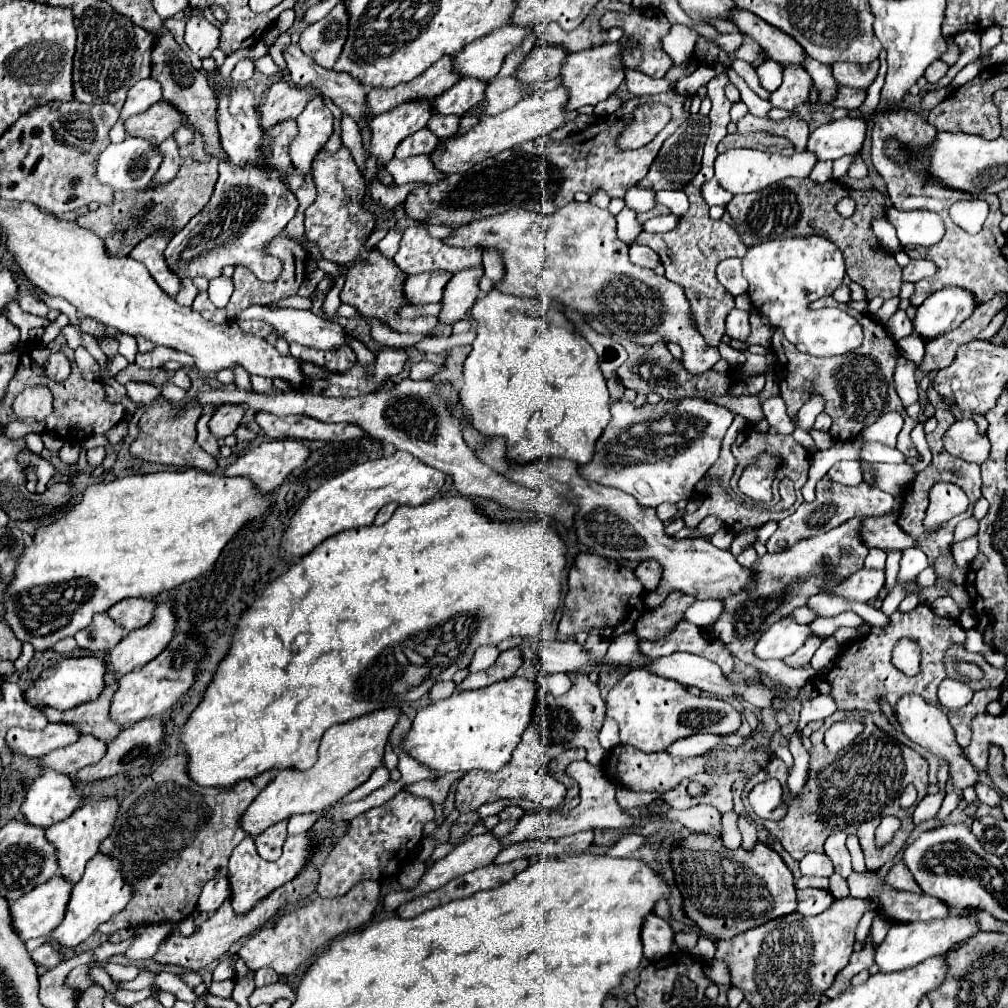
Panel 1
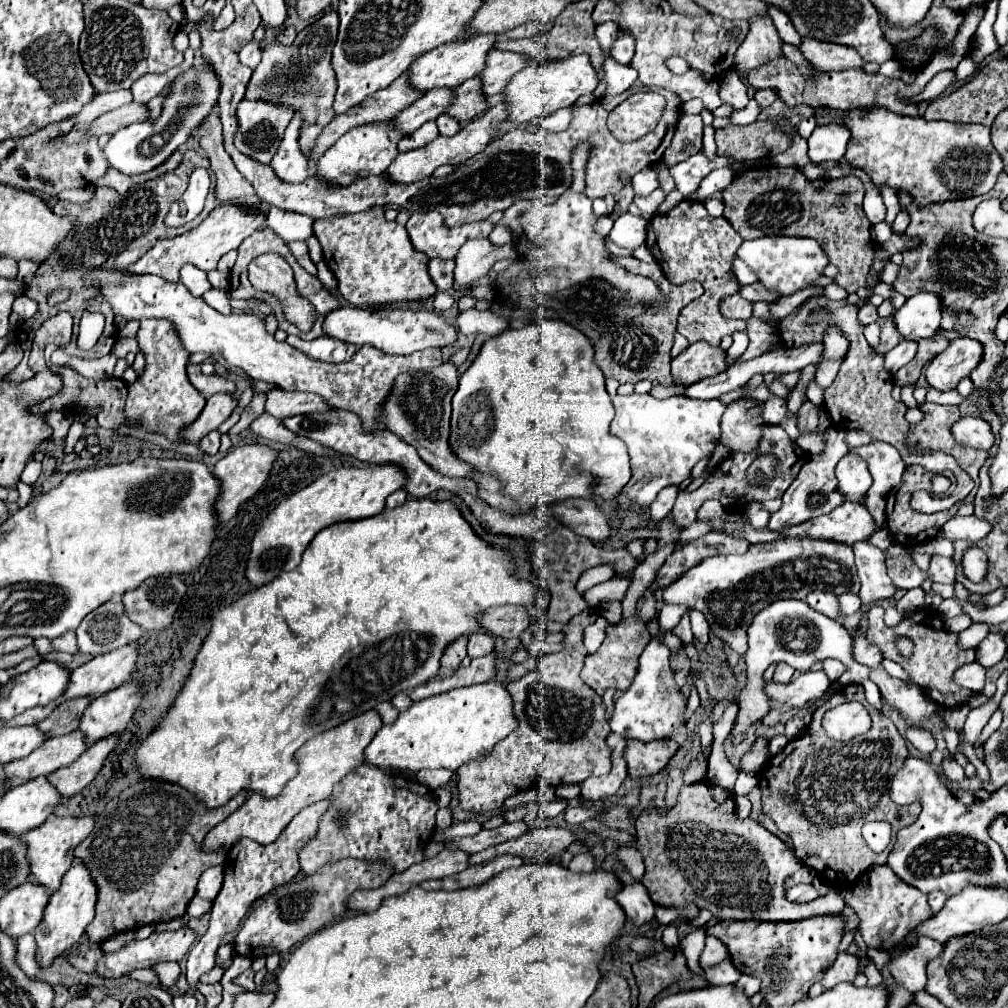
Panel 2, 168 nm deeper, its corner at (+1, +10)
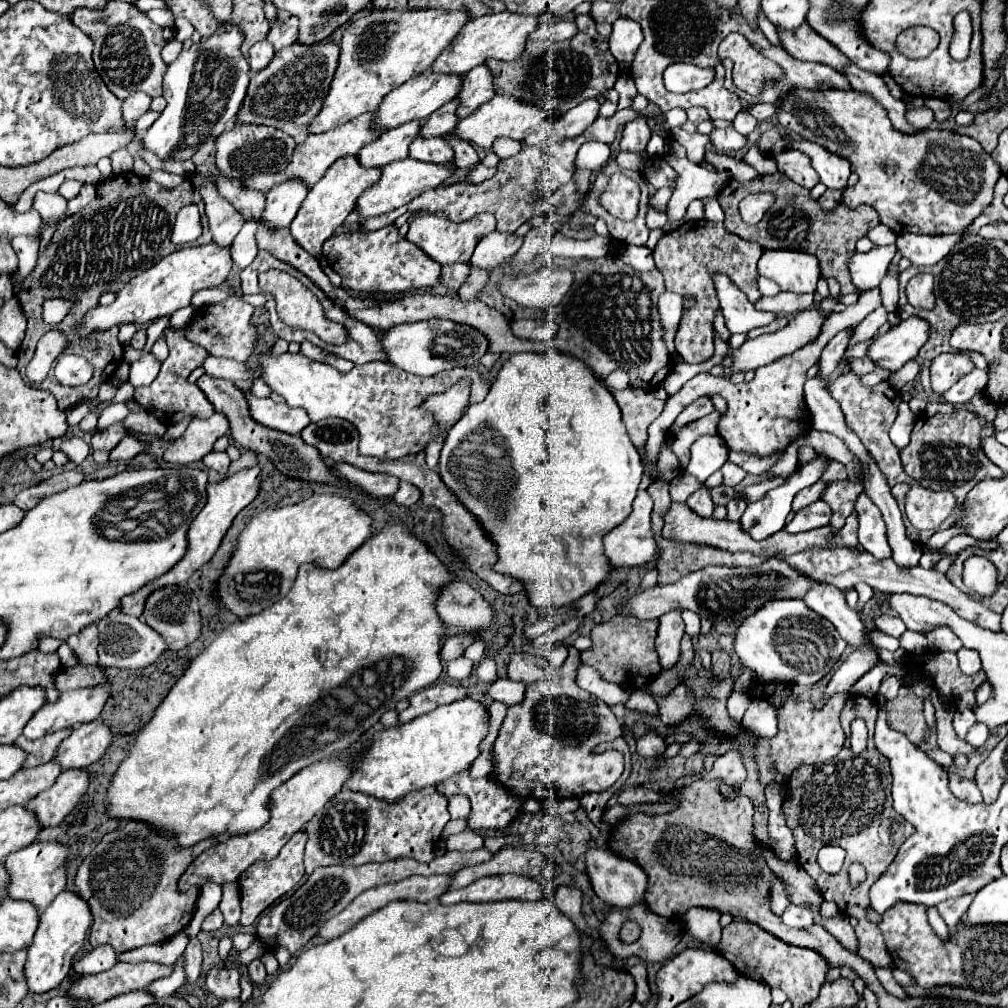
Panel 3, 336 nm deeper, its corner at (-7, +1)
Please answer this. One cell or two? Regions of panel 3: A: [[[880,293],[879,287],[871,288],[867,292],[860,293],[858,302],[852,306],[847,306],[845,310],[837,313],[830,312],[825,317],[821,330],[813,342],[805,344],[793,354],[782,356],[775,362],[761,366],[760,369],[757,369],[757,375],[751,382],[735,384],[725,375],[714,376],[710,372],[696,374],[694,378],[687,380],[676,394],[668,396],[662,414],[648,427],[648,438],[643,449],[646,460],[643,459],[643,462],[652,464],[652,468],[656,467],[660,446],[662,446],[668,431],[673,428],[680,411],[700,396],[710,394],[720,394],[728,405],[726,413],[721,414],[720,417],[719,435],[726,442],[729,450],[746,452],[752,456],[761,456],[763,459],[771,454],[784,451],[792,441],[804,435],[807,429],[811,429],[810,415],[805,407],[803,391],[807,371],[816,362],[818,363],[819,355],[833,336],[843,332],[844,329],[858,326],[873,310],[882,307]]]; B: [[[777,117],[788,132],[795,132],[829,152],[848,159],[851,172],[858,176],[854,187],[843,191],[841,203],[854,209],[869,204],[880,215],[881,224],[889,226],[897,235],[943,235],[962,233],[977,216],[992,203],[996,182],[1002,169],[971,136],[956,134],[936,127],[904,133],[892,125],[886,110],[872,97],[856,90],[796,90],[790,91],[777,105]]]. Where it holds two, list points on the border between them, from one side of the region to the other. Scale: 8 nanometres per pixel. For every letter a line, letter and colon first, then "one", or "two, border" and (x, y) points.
A: one
B: one

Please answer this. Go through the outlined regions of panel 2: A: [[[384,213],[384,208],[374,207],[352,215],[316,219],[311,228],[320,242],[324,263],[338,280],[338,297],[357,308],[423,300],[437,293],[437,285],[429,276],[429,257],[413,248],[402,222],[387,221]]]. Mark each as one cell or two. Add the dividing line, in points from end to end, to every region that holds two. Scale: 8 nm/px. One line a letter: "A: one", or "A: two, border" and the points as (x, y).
A: one

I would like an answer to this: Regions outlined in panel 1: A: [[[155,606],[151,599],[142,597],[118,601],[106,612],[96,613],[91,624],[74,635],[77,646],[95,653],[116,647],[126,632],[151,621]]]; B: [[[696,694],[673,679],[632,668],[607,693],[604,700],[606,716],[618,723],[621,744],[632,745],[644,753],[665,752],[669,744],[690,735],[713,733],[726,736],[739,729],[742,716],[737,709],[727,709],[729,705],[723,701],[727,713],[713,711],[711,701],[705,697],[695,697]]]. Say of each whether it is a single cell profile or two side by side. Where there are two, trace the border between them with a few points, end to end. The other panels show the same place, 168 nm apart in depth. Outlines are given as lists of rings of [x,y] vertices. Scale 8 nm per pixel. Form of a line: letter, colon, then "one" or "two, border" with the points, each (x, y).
A: two, border (106, 611), (116, 622), (125, 632)
B: one

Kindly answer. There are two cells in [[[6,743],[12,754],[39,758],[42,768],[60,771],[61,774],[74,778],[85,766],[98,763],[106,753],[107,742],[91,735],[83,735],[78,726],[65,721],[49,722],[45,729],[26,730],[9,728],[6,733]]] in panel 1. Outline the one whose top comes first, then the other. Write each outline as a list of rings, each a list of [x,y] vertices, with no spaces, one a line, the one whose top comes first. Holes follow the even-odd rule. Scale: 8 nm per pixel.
[[[57,721],[49,722],[45,729],[41,730],[9,728],[6,743],[12,754],[40,758],[51,751],[76,743],[81,735],[82,732],[74,722]]]
[[[81,735],[76,743],[51,751],[39,758],[42,768],[60,771],[74,778],[85,766],[98,763],[106,753],[107,742],[91,735]]]

